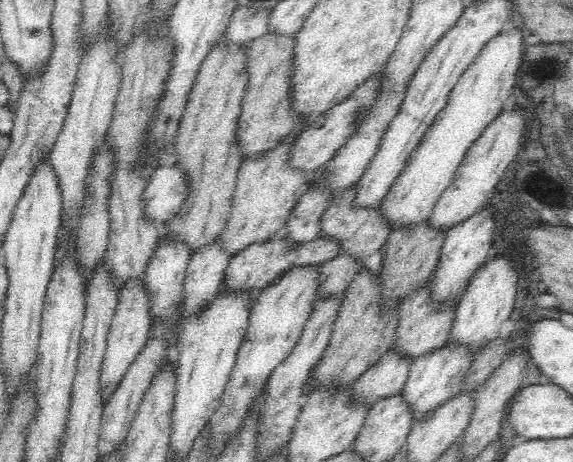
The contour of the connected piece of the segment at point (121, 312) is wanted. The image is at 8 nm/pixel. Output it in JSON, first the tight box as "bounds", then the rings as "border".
{"bounds":[99,279,150,406],"border":[[[131,279],[126,282],[118,294],[118,303],[115,315],[106,340],[106,352],[99,373],[100,398],[102,404],[107,406],[115,392],[119,390],[121,382],[126,378],[129,368],[145,348],[150,336],[149,297],[143,285],[143,279]]]}

